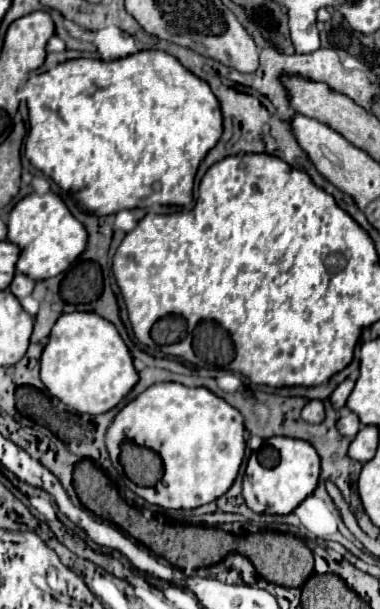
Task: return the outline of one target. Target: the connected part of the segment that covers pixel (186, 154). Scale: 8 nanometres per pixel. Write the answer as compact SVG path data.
M143 50L111 62L67 60L49 72L29 78L23 92L31 126L25 140L25 156L65 192L71 192L85 212L95 216L151 204L191 206L197 168L223 134L221 108L209 84L161 50Z

